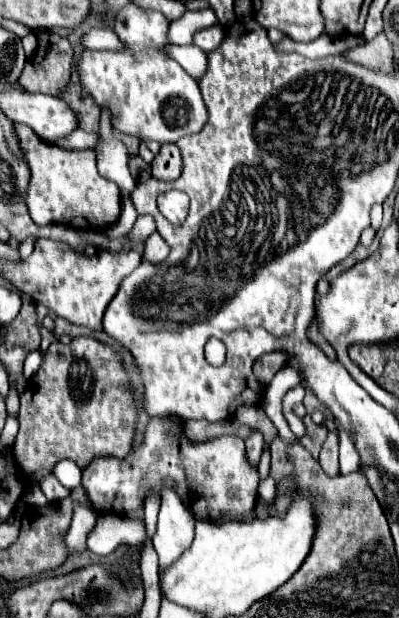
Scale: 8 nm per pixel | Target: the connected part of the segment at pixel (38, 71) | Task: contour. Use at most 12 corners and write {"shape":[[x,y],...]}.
{"shape":[[49,31],[37,37],[19,85],[59,97],[75,67],[73,47]]}

